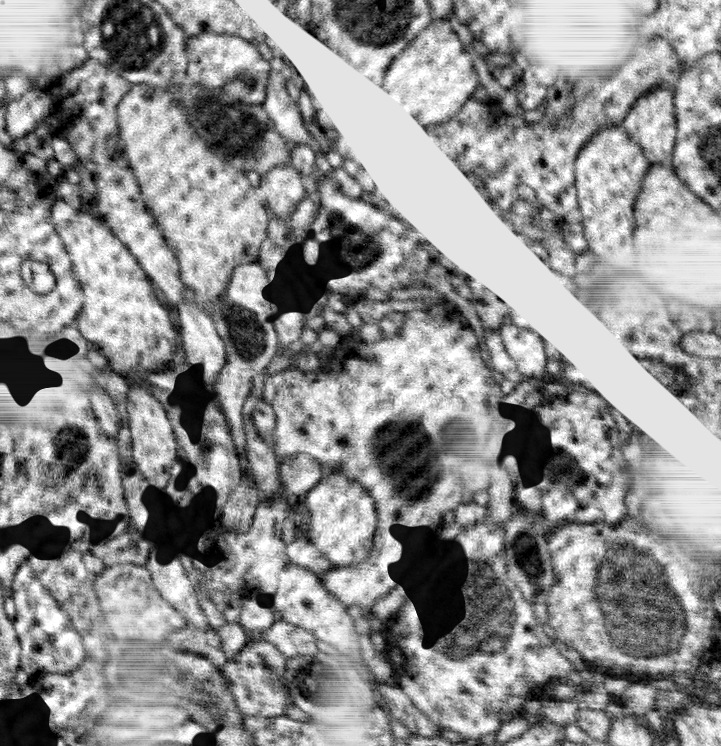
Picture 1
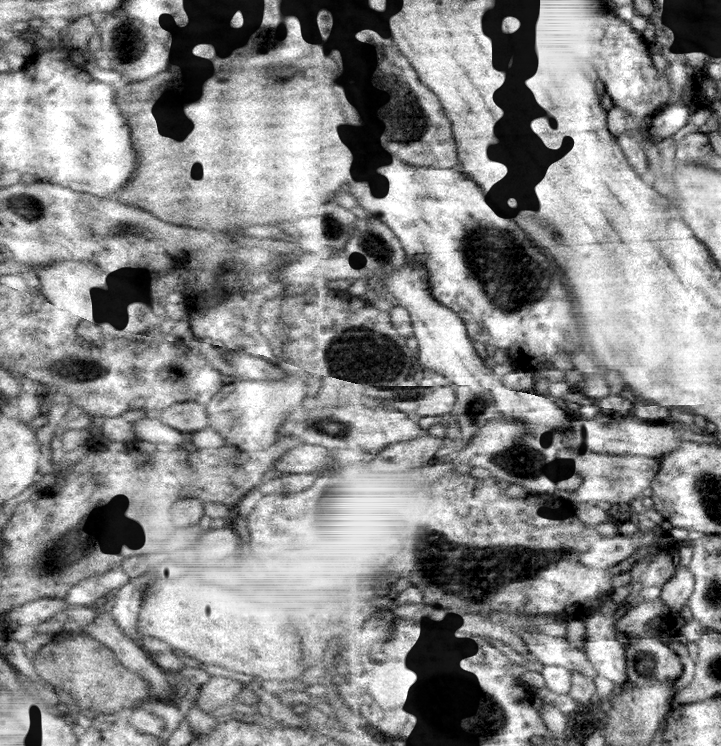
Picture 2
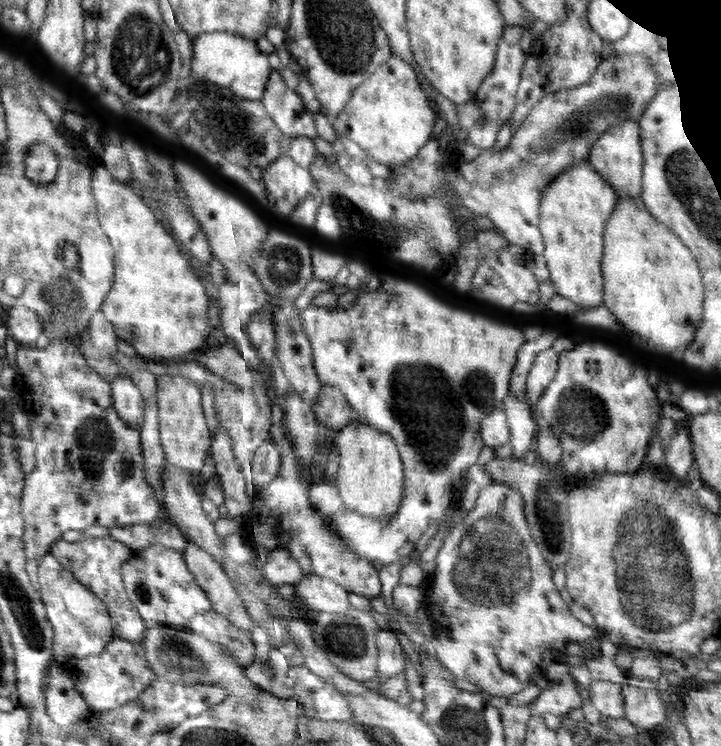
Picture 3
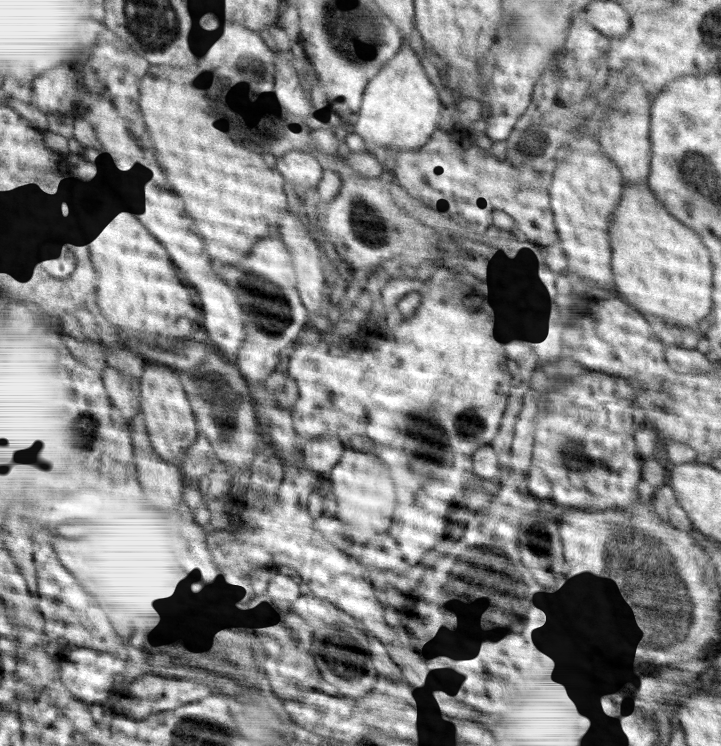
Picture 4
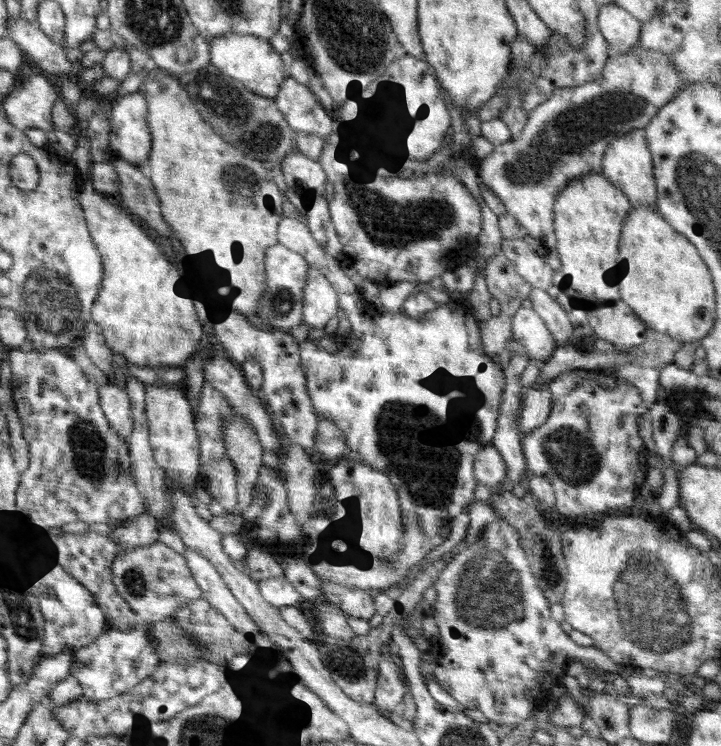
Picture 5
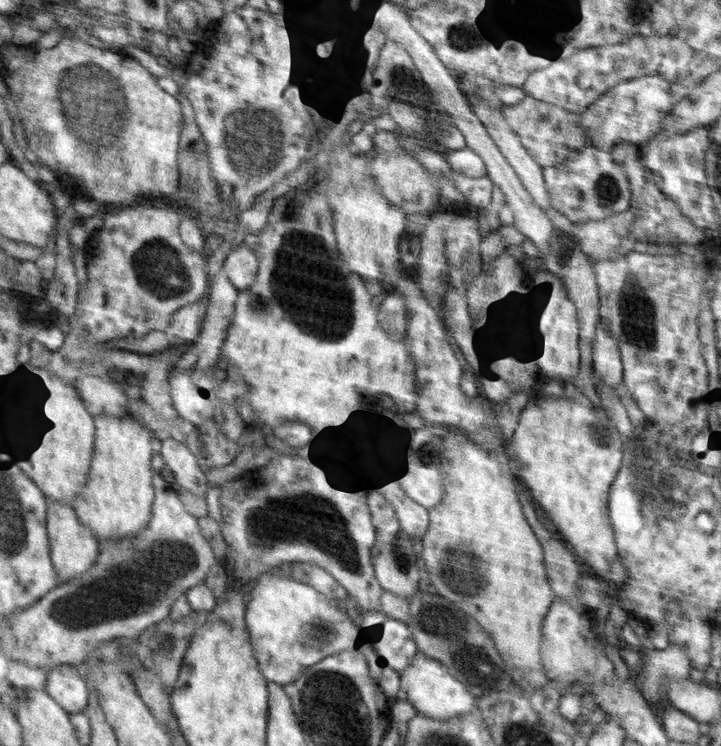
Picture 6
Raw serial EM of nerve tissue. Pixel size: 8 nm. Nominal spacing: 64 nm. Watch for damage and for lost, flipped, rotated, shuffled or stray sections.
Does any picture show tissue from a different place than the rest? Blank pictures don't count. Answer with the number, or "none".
2

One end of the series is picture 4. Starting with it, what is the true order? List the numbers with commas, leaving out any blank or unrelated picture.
4, 1, 3, 5, 6

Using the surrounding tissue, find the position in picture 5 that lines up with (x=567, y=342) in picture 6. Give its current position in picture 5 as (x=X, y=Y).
(x=158, y=425)

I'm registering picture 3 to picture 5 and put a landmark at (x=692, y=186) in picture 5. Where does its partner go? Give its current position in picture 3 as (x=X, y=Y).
(x=682, y=186)

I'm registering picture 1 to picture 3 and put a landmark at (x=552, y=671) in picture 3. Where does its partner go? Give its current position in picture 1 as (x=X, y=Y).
(x=537, y=708)

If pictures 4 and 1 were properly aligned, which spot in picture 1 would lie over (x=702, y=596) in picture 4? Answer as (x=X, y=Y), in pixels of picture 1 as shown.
(x=694, y=604)

